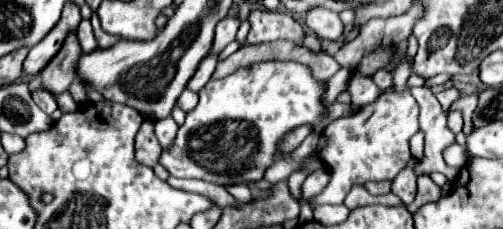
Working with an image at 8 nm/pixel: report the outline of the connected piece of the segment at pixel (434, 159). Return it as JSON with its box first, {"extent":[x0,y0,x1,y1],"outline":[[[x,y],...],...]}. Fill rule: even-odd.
{"extent":[409,87,455,177],"outline":[[[427,87],[409,89],[421,107],[419,125],[425,133],[425,157],[419,163],[419,173],[441,171],[455,177],[455,171],[443,163],[443,149],[449,143],[455,143],[455,133],[447,127],[447,113],[441,109],[439,101]]]}

